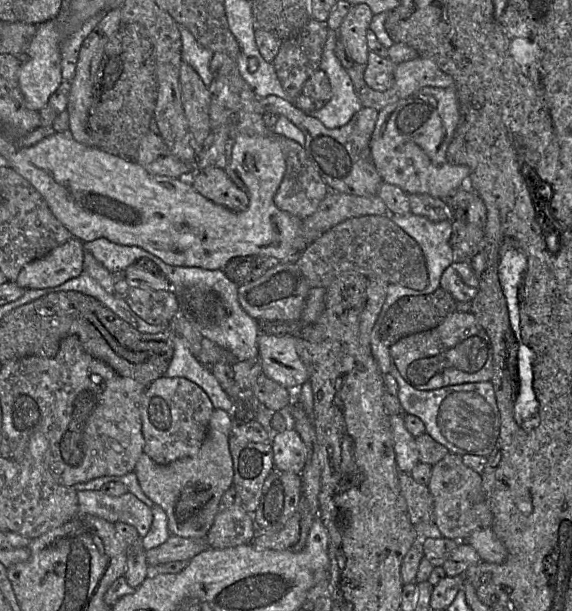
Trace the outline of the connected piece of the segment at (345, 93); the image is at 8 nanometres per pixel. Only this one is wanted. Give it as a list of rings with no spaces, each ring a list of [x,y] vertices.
[[[329,29],[319,67],[329,78],[332,97],[320,110],[311,113],[329,129],[346,125],[363,108],[347,69],[335,54],[338,38],[338,30]]]

